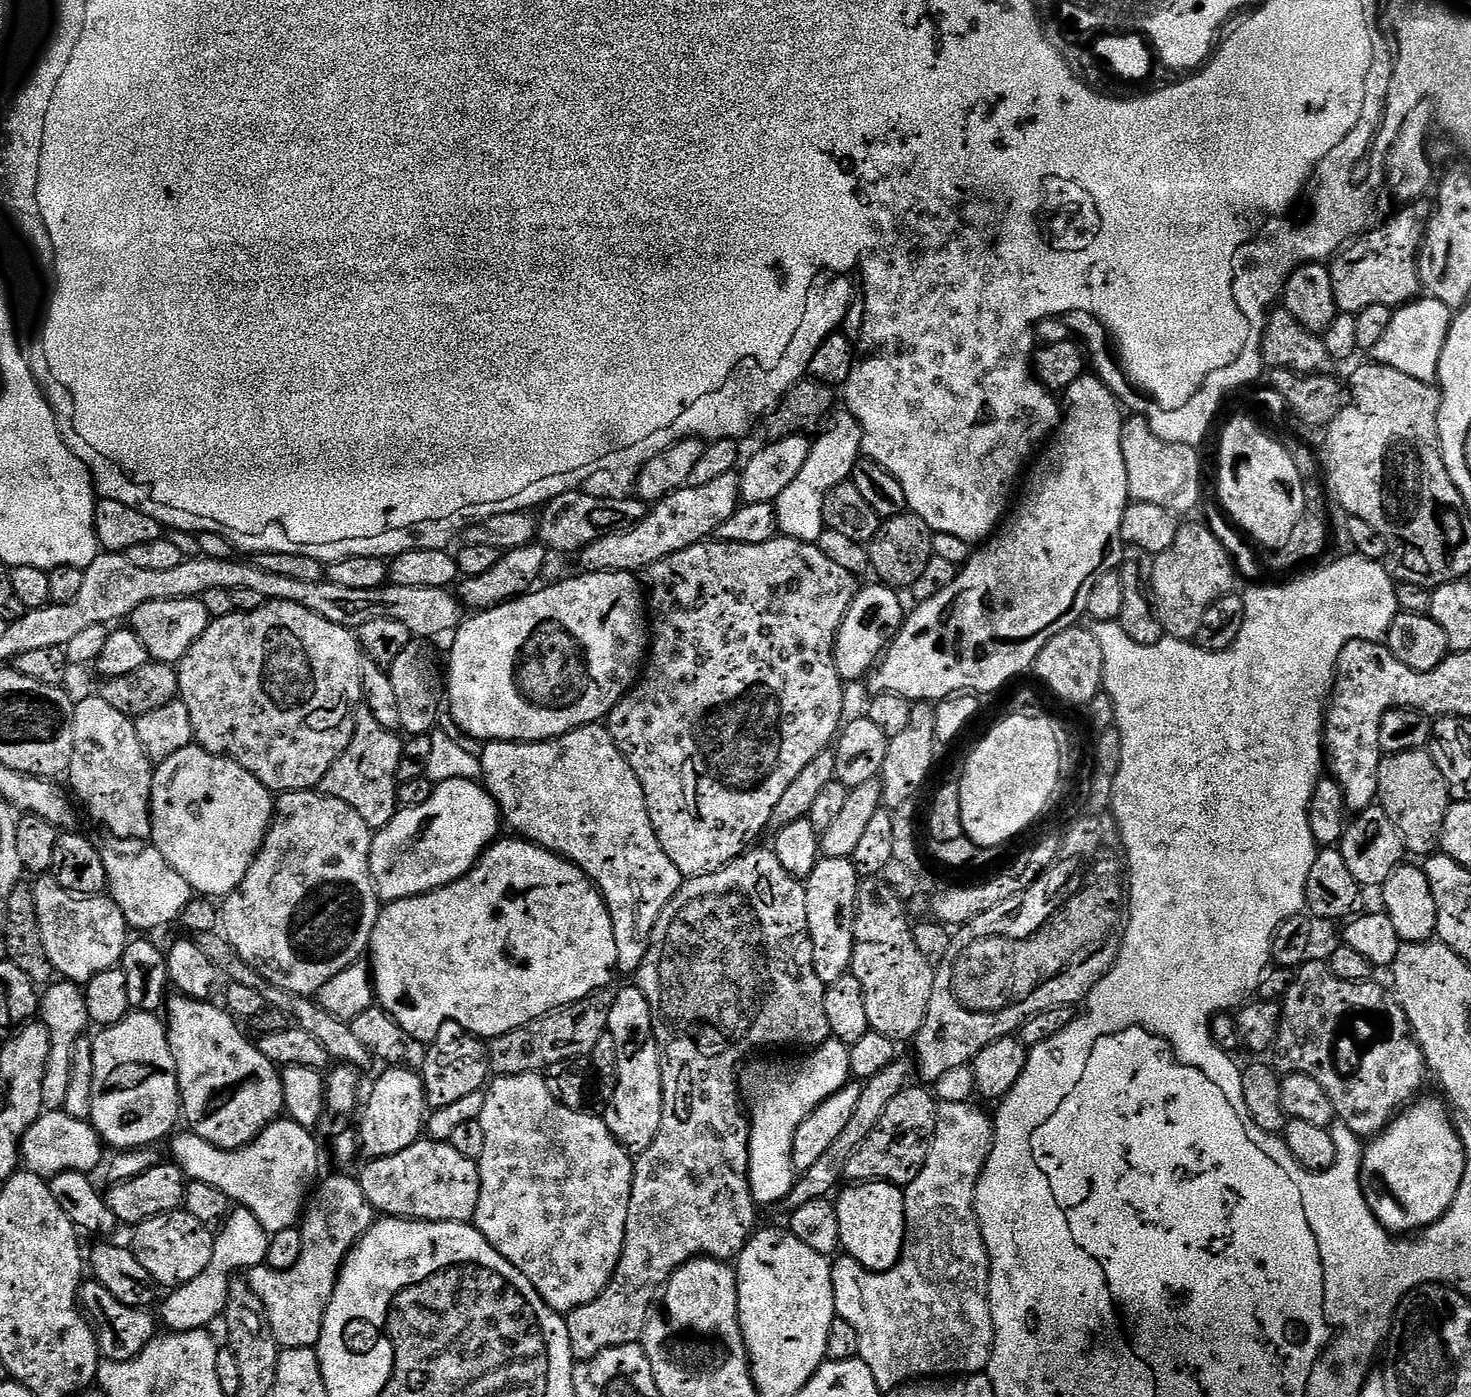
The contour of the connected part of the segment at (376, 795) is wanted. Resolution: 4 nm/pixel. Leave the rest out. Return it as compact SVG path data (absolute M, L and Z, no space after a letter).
M366 706L357 708L354 717L356 729L350 738L350 746L330 766L326 778L322 778L319 791L333 796L358 812L373 830L384 828L398 811L398 766L404 757L405 741L395 732L386 730L374 719Z

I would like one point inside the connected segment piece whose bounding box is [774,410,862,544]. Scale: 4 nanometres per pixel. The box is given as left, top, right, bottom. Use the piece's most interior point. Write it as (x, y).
(833, 454)

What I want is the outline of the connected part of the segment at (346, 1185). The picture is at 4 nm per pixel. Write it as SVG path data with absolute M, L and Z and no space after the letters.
M332 1176L322 1184L315 1189L306 1208L308 1228L298 1266L288 1272L275 1272L267 1266L249 1268L246 1272L248 1285L254 1294L258 1294L258 1298L262 1298L274 1338L284 1350L315 1348L320 1341L322 1322L336 1289L340 1270L352 1249L372 1229L374 1223L373 1206L366 1198L359 1179Z

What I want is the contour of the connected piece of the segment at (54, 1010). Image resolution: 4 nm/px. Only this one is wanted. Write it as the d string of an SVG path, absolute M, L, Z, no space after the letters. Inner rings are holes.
M75 982L53 983L43 993L39 1019L48 1028L50 1034L50 1058L46 1066L46 1078L42 1078L42 1102L45 1109L50 1112L58 1112L63 1109L66 1102L66 1094L70 1091L70 1070L72 1069L72 1048L85 1035L90 1028L88 1011L81 985ZM53 987L53 988L52 988ZM52 988L52 989L51 989Z

